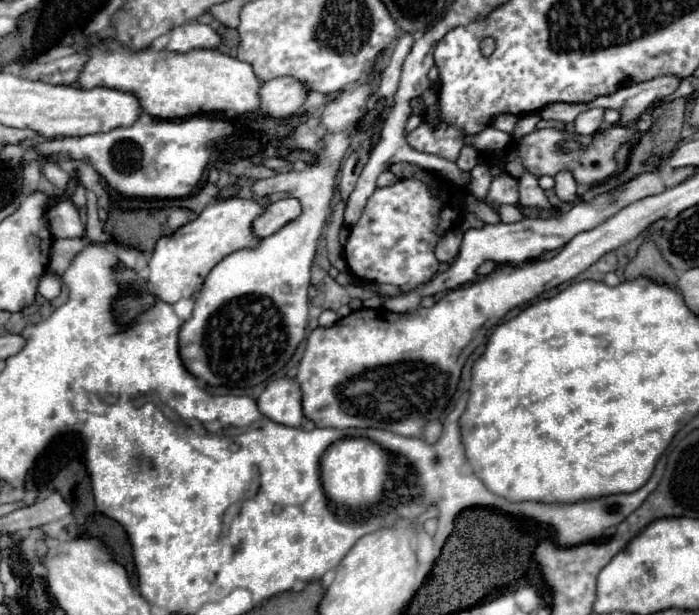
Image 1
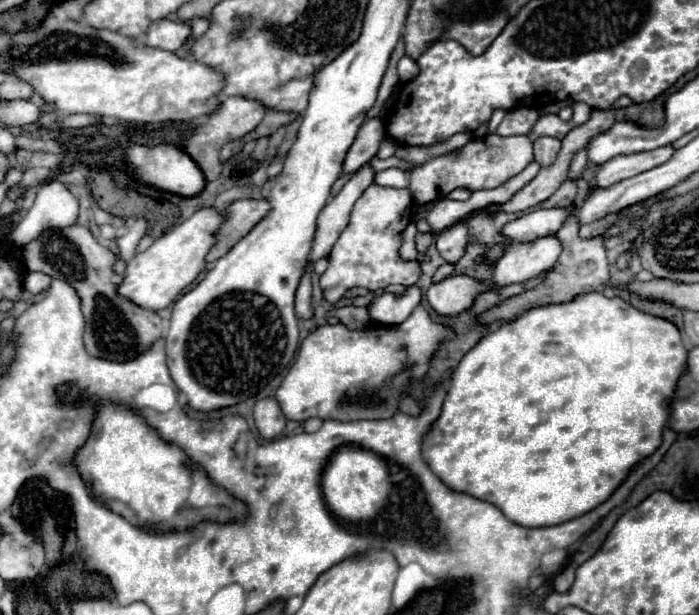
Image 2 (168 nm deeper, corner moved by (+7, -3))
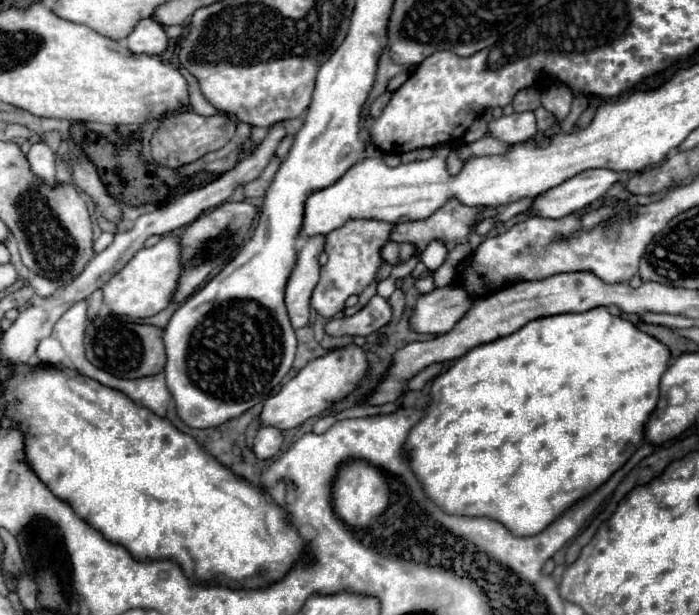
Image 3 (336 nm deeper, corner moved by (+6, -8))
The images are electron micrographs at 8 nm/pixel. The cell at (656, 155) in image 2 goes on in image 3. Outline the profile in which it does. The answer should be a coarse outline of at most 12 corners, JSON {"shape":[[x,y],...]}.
{"shape":[[613,169],[583,171],[539,195],[531,211],[567,217],[601,199]]}

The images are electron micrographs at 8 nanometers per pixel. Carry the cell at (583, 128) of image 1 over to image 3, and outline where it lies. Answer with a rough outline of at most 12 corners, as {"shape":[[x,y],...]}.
{"shape":[[531,111],[489,123],[489,135],[509,145],[537,135]]}

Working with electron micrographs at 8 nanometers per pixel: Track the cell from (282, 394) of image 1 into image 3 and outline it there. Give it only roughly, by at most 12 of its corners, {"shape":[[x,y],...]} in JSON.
{"shape":[[263,425],[253,451],[259,459],[271,459],[283,445],[277,427]]}

